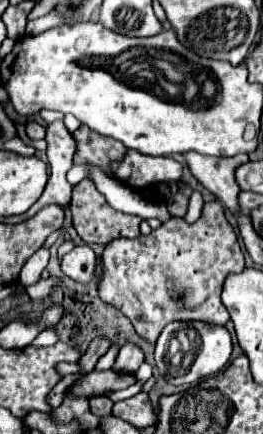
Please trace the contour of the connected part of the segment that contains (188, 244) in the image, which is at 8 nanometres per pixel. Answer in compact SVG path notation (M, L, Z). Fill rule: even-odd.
M219 201L203 205L201 217L195 223L187 223L183 217L171 217L159 229L135 239L115 239L103 251L103 279L99 281L99 297L105 303L121 309L133 323L139 337L147 343L155 343L157 335L171 321L203 321L225 325L229 321L227 309L221 303L221 287L229 273L243 271L243 253L237 243L237 235L229 225Z

